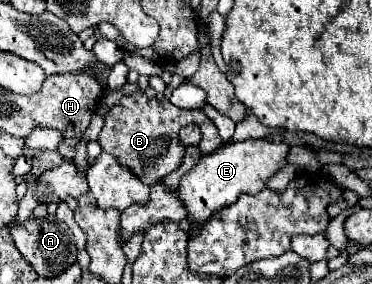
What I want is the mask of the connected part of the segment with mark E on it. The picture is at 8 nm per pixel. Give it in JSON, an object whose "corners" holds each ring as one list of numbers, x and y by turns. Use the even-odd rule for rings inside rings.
{"corners":[[246,139,234,141,226,147,216,149,210,155,198,159,198,163,184,173,180,185,176,189,178,199,186,207,186,221,190,223,190,231,202,227,216,211,232,205,240,193,258,193,266,187,268,179,286,165,288,145,282,141,266,141,266,139]]}

